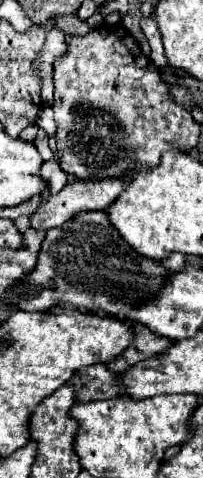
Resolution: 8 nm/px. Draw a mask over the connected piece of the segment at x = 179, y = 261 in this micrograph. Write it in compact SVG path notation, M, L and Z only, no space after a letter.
M172 252L168 257L160 261L164 266L173 271L180 272L186 267L185 256L179 252Z

